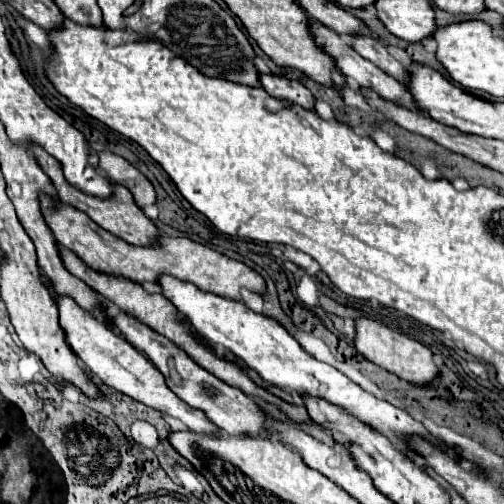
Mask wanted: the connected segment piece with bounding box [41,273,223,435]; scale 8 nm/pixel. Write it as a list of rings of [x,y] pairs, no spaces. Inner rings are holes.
[[[41,273],[41,283],[51,291],[53,301],[57,303],[59,325],[65,333],[67,345],[83,361],[83,365],[87,369],[91,369],[105,385],[129,395],[131,399],[135,399],[139,403],[145,403],[161,413],[181,419],[195,433],[205,433],[205,435],[221,435],[223,433],[219,427],[213,427],[213,423],[209,423],[209,419],[205,419],[205,415],[201,415],[201,411],[189,407],[177,395],[173,395],[173,391],[169,391],[169,387],[163,381],[163,375],[153,367],[153,363],[149,363],[139,351],[129,347],[129,343],[125,343],[125,339],[119,339],[119,335],[113,333],[109,327],[105,327],[105,323],[101,319],[95,319],[89,311],[81,309],[71,297],[57,295],[45,273]]]

